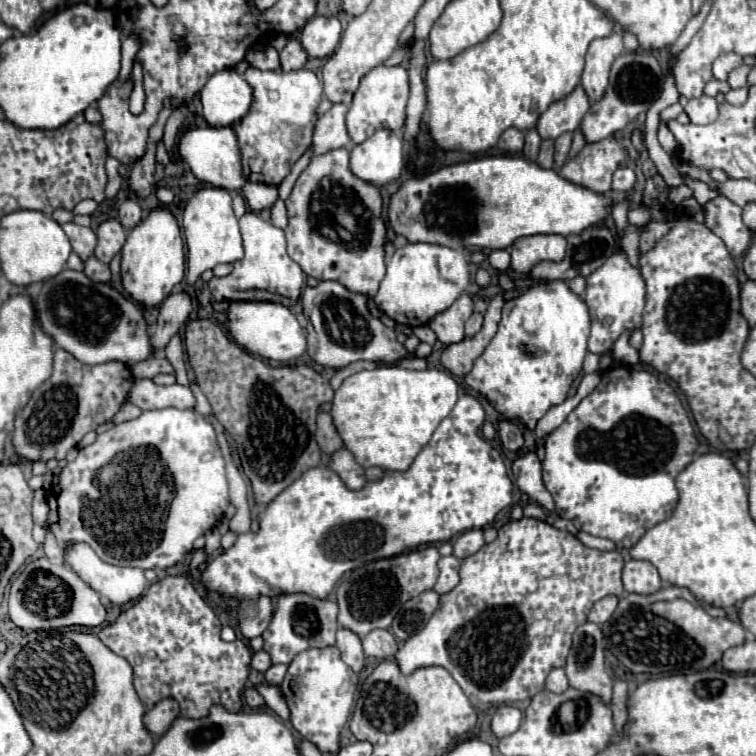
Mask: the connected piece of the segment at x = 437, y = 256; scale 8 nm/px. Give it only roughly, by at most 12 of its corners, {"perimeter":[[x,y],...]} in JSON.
{"perimeter":[[409,243],[373,303],[419,327],[467,285],[463,249]]}

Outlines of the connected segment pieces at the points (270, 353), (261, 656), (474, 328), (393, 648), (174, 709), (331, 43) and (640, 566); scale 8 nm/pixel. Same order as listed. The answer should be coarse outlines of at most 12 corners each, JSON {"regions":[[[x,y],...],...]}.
{"regions":[[[233,301],[233,339],[271,361],[307,351],[297,317],[281,303]],[[257,651],[251,657],[255,671],[267,671],[271,659],[265,651]],[[473,313],[465,323],[467,337],[483,325],[483,313]],[[375,629],[363,639],[365,655],[391,659],[397,641],[391,631]],[[167,697],[155,703],[143,723],[153,735],[163,735],[179,717],[179,705]],[[315,15],[297,33],[309,57],[327,59],[341,39],[337,17]],[[631,559],[623,567],[627,593],[653,595],[663,587],[649,561]]]}

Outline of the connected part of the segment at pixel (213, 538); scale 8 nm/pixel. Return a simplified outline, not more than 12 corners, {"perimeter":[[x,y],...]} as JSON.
{"perimeter":[[217,529],[205,535],[205,553],[213,555],[219,549],[221,535]]}

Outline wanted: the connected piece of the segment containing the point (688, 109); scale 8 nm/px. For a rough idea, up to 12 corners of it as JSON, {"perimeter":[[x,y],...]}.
{"perimeter":[[713,97],[689,99],[691,123],[707,125],[719,117]]}

